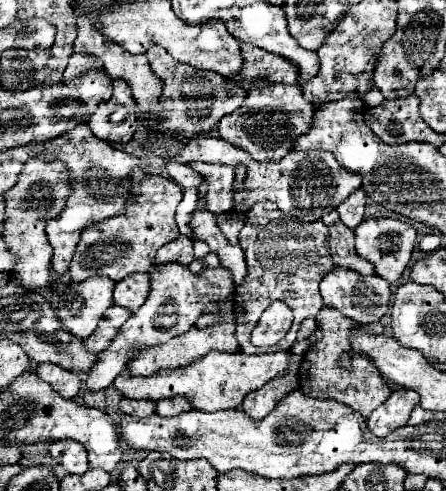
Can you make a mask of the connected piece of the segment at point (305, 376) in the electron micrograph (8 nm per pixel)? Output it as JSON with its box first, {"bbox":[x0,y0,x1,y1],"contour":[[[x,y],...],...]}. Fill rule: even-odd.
{"bbox":[298,307,392,417],"contour":[[[322,307],[318,317],[316,317],[324,337],[308,349],[308,353],[302,357],[300,369],[298,369],[298,379],[300,379],[300,391],[304,395],[316,397],[316,399],[334,399],[338,403],[348,405],[350,409],[358,411],[362,417],[368,417],[378,405],[382,405],[390,393],[392,387],[382,379],[382,375],[366,361],[366,357],[354,357],[350,353],[350,329],[354,329],[354,321],[342,317],[336,309]],[[344,353],[350,353],[350,369],[338,367],[338,357]]]}

